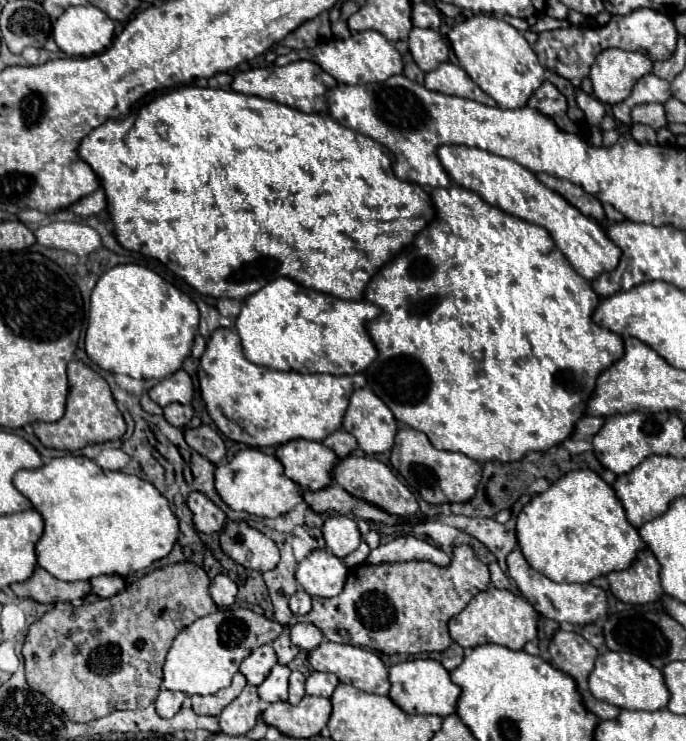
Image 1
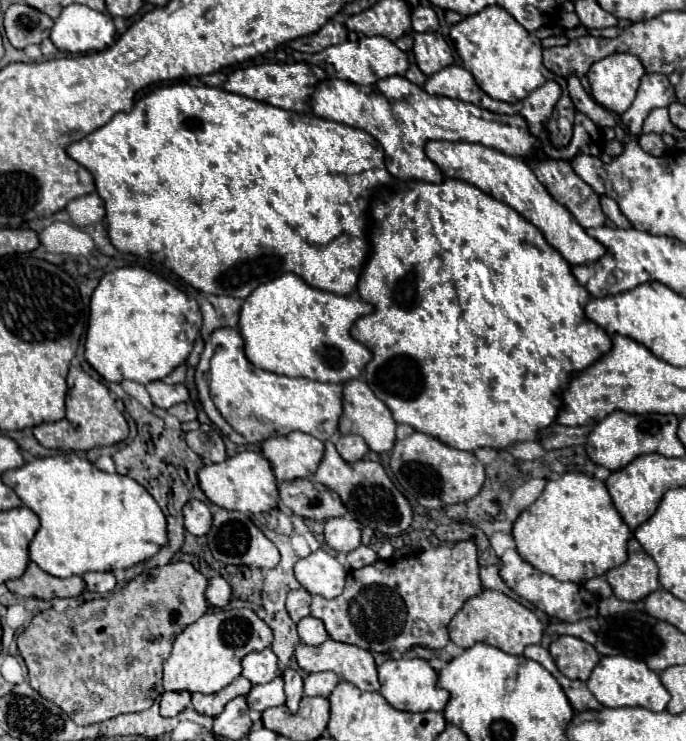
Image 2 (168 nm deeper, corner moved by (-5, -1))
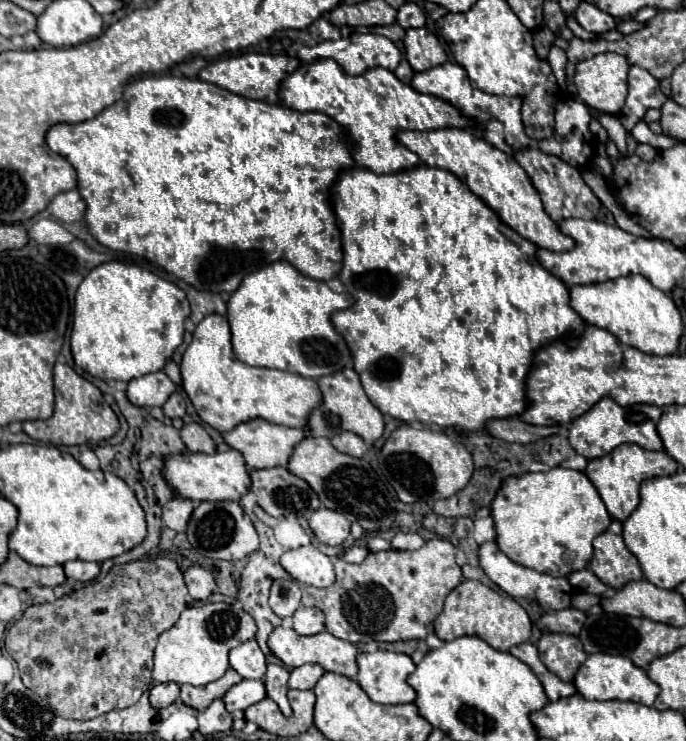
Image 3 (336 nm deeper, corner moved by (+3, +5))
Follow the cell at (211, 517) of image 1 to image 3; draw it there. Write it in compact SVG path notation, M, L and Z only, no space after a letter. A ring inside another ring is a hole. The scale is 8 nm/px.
M174 497L172 501L168 501L162 509L162 521L166 527L174 529L174 531L186 531L188 521L192 517L196 509L196 503L184 497Z

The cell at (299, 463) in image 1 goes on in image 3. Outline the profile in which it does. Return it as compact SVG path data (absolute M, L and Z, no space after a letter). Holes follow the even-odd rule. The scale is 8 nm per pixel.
M252 419L248 423L242 423L236 429L228 431L222 437L226 439L226 443L232 449L236 449L244 455L244 461L250 469L270 469L270 467L286 467L292 453L294 453L294 447L306 437L306 433L302 429L292 429L292 427L268 423L264 419Z

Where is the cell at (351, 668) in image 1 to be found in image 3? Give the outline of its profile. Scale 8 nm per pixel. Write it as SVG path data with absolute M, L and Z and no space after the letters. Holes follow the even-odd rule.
M276 627L270 633L270 637L268 637L268 647L290 669L300 667L304 663L316 663L316 665L322 665L326 671L334 671L334 673L340 673L344 677L350 677L350 679L356 679L358 677L358 663L356 663L358 649L350 641L338 639L338 637L334 637L328 631L322 631L322 633L304 637L304 635L298 635L296 631L292 631L292 629Z

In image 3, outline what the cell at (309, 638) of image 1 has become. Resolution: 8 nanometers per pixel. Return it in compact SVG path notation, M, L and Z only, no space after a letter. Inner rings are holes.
M300 607L294 615L294 631L300 635L316 635L324 631L324 613L316 607Z

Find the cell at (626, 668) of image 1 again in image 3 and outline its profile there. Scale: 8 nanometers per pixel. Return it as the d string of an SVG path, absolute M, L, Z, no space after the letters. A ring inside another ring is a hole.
M610 653L588 655L588 659L580 665L580 669L574 677L574 685L582 697L596 699L596 701L620 699L620 701L634 701L634 703L642 703L642 705L652 705L660 693L660 687L646 675L646 671L642 667L636 667L624 655L610 655Z

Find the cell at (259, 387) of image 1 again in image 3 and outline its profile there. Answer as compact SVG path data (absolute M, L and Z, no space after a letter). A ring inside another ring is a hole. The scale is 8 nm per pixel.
M216 313L208 315L194 329L192 343L184 353L180 365L182 385L200 419L220 433L232 431L236 425L256 417L302 429L308 423L310 413L322 405L322 393L316 379L306 379L280 369L246 365L234 357L230 337L228 319Z

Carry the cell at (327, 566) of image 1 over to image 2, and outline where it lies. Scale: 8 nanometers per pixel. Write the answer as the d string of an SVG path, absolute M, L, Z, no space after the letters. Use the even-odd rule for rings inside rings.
M318 549L308 557L300 559L294 567L298 583L312 595L338 597L344 591L346 569L336 561L334 555Z

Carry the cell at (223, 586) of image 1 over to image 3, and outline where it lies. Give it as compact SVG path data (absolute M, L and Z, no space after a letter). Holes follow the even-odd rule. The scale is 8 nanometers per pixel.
M190 567L186 573L184 573L184 581L186 581L186 587L188 587L188 593L194 601L206 601L214 589L216 589L216 581L214 581L214 575L204 569L204 567Z

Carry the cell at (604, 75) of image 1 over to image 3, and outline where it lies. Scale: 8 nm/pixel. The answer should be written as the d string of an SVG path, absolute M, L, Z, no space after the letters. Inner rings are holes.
M600 53L600 55L594 55L592 59L580 61L576 65L576 75L574 75L574 83L578 87L580 99L588 107L600 113L610 113L610 115L620 113L628 93L628 69L630 69L628 59L618 53Z

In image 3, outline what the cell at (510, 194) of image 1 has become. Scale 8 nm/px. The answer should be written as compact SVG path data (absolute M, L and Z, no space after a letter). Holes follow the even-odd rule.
M468 129L400 131L398 139L402 145L414 151L424 165L446 169L460 177L460 181L464 181L472 193L476 193L506 225L516 229L524 239L550 251L572 251L576 247L576 241L564 235L546 213L540 193L534 189L528 173L514 157L492 147L486 139L474 135Z

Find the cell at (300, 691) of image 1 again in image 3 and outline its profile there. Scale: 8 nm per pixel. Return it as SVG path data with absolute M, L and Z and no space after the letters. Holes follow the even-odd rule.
M268 665L268 671L264 675L264 683L266 683L266 693L272 701L276 701L276 705L280 707L280 711L290 717L292 709L288 705L286 693L288 693L288 677L290 671L284 665Z

